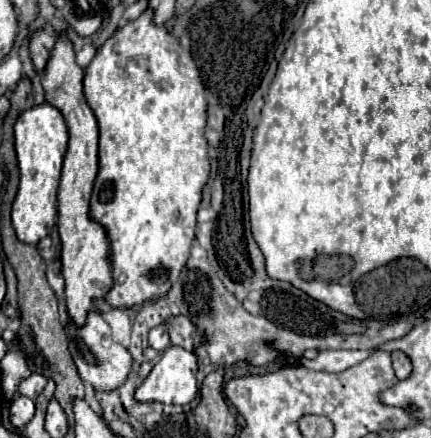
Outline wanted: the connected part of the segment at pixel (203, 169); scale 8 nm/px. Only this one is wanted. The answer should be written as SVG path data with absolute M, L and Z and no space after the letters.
M144 11L138 19L130 21L126 27L118 29L94 55L92 63L86 67L84 75L84 95L88 105L92 107L98 127L100 127L100 145L98 145L98 175L94 181L92 197L90 197L90 219L100 223L106 229L108 245L110 245L110 265L112 265L112 279L114 285L106 293L104 301L114 307L114 309L132 309L140 307L148 301L156 301L164 297L170 287L176 283L182 267L188 261L188 251L194 241L194 229L196 229L196 211L200 205L200 195L202 189L210 177L210 161L208 161L208 143L204 137L204 127L206 127L206 109L208 103L204 99L204 85L200 79L200 71L188 51L182 49L180 41L166 31L166 27L158 27L152 23L152 11Z

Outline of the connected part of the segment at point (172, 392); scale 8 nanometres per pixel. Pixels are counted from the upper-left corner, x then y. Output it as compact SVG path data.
M168 347L162 357L154 363L150 375L144 379L144 383L136 389L134 393L134 399L140 401L140 403L176 403L176 405L186 405L190 403L196 393L198 393L198 387L196 387L196 355L192 351L186 351L182 347Z

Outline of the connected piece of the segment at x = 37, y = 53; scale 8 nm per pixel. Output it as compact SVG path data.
M44 27L44 29L38 29L32 37L30 37L30 43L28 43L28 49L30 49L30 57L32 57L32 63L36 67L36 71L44 71L46 67L46 61L50 57L50 51L54 47L54 41L56 41L56 33L52 27Z

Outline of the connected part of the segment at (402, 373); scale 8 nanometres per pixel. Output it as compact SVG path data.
M400 351L392 353L392 367L394 367L394 373L396 373L398 379L406 379L412 373L410 359L404 353L400 353Z

